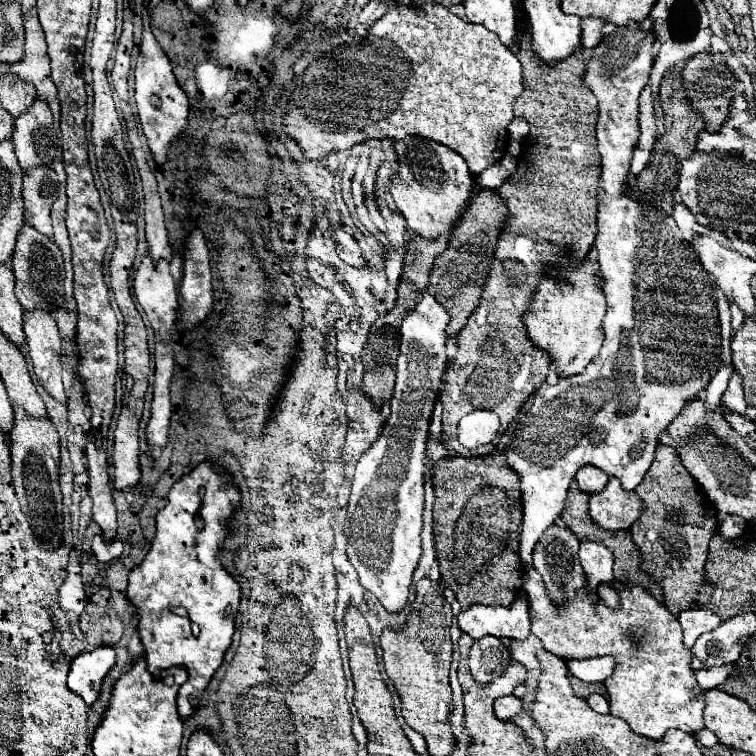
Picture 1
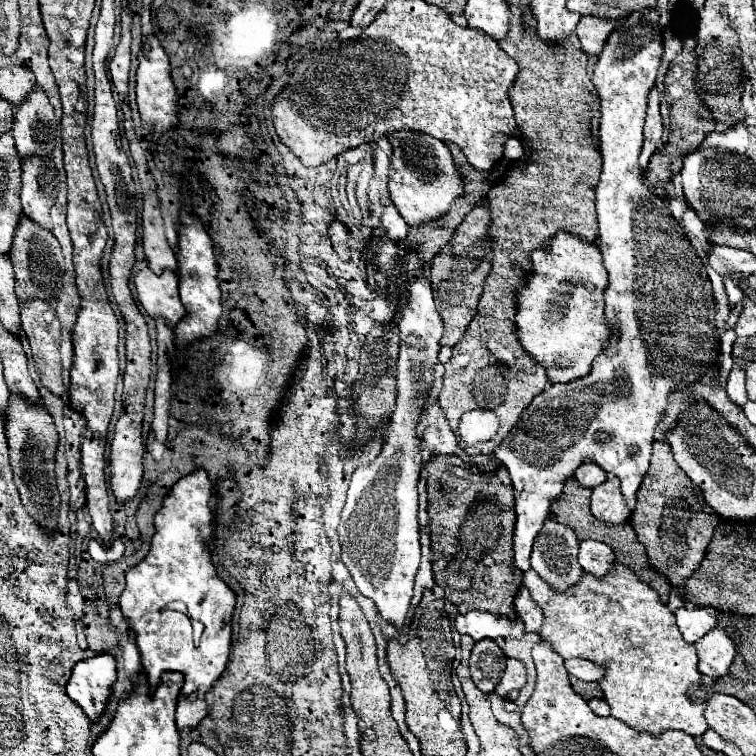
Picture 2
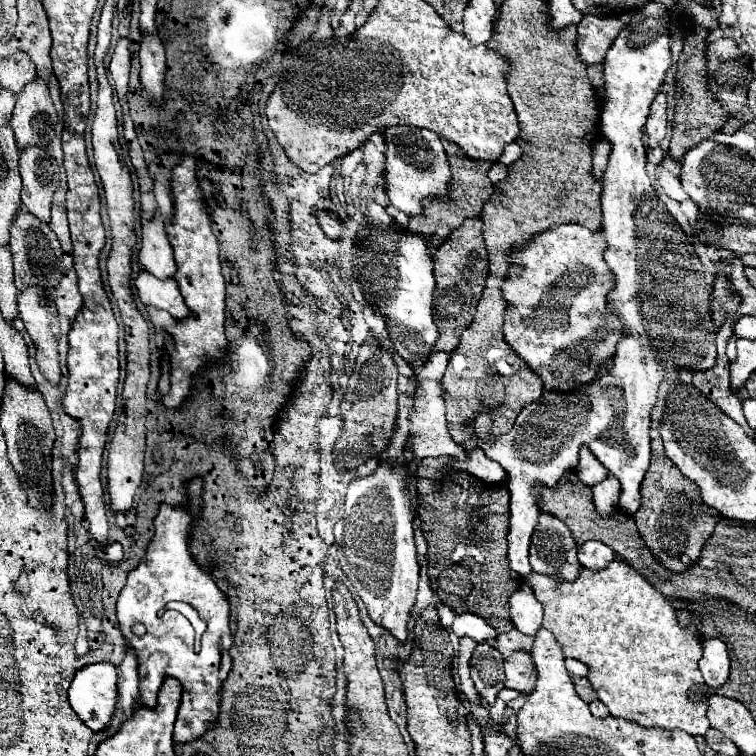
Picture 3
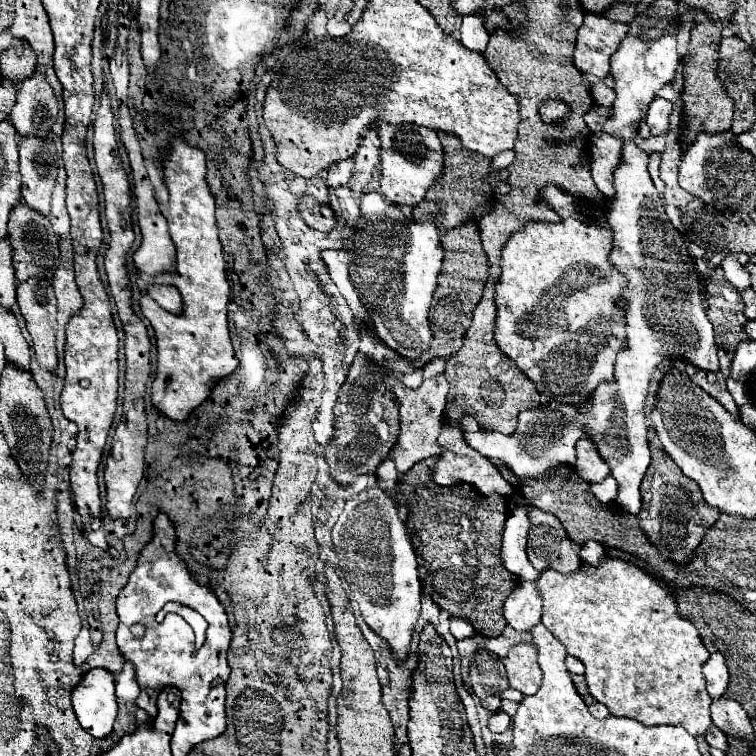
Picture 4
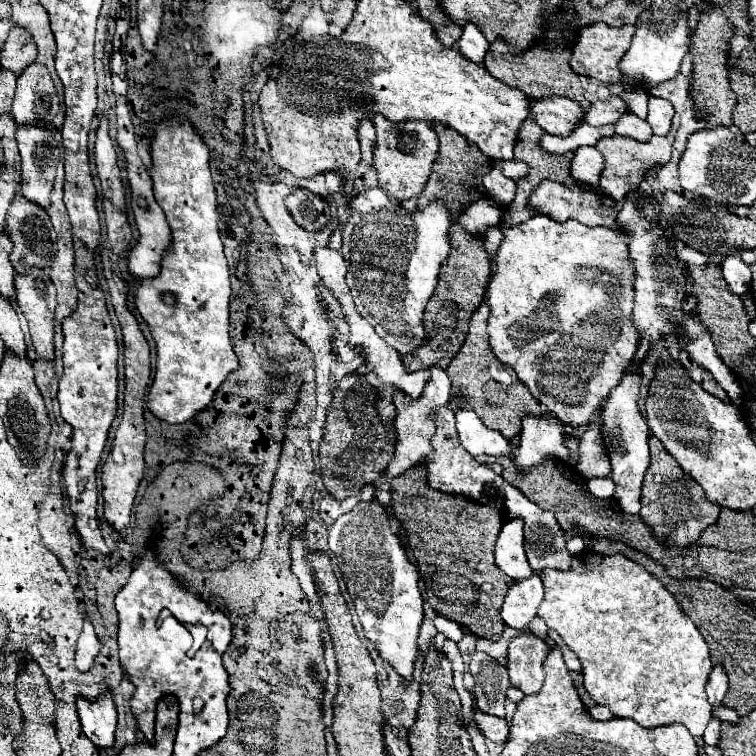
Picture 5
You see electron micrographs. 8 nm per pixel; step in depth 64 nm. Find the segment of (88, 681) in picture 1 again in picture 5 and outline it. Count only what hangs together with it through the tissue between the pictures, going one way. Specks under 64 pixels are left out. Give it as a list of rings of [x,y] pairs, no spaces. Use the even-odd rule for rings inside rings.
[[[112,694],[98,698],[96,702],[88,702],[78,698],[78,716],[82,722],[84,734],[98,748],[112,748],[116,744],[116,708],[112,702]]]

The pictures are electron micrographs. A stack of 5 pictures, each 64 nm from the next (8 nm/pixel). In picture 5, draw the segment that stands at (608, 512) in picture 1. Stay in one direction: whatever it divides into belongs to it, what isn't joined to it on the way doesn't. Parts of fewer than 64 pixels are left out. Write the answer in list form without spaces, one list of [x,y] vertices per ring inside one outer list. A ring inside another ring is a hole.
[[[588,478],[586,486],[592,492],[592,496],[604,496],[604,498],[614,496],[614,482],[610,478]]]

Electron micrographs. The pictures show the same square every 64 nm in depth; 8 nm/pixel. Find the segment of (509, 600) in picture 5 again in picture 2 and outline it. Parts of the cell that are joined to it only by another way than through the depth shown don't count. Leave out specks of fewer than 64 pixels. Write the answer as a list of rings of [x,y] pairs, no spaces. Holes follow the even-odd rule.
[[[522,586],[514,596],[514,612],[522,618],[526,632],[538,634],[538,628],[542,626],[542,608],[530,598],[530,592],[526,586]]]

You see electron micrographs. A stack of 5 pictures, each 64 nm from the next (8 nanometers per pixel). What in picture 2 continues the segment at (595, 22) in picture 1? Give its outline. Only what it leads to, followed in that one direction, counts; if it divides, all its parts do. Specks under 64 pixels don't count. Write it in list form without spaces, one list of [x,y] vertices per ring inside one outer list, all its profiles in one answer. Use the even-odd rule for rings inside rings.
[[[582,16],[576,28],[576,34],[582,42],[582,50],[588,56],[600,56],[608,36],[612,34],[616,26],[616,20],[606,20],[606,18],[596,18],[596,16]]]

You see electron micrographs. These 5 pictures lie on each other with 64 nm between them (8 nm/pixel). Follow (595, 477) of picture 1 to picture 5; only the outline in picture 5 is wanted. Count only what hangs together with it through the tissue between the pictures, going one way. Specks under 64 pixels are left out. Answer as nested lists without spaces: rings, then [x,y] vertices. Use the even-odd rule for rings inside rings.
[[[594,418],[590,422],[590,426],[584,430],[578,454],[580,454],[578,472],[584,478],[590,478],[590,476],[604,478],[604,476],[610,474],[612,466],[610,466],[610,458],[606,456],[608,452],[606,452],[606,446],[604,446],[602,424],[598,422],[598,418]]]

